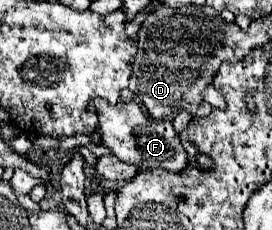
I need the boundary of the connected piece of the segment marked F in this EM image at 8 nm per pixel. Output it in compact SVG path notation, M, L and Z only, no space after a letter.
M94 100L94 106L98 110L98 130L102 134L102 144L118 156L122 162L132 162L146 168L164 168L170 172L180 172L190 164L184 144L180 142L180 136L176 134L172 122L152 122L134 100L118 102L116 106L106 104L106 100Z

